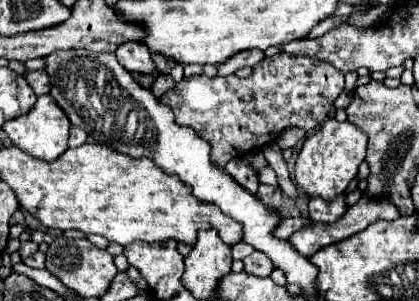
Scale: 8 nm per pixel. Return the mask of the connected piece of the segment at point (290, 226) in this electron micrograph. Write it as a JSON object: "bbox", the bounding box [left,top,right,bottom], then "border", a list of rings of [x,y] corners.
{"bbox":[273,217,307,239],"border":[[[297,217],[297,219],[283,219],[283,221],[275,227],[273,233],[275,233],[277,239],[287,239],[287,237],[291,237],[291,233],[299,231],[305,223],[307,223],[307,219],[303,219],[303,217]]]}

